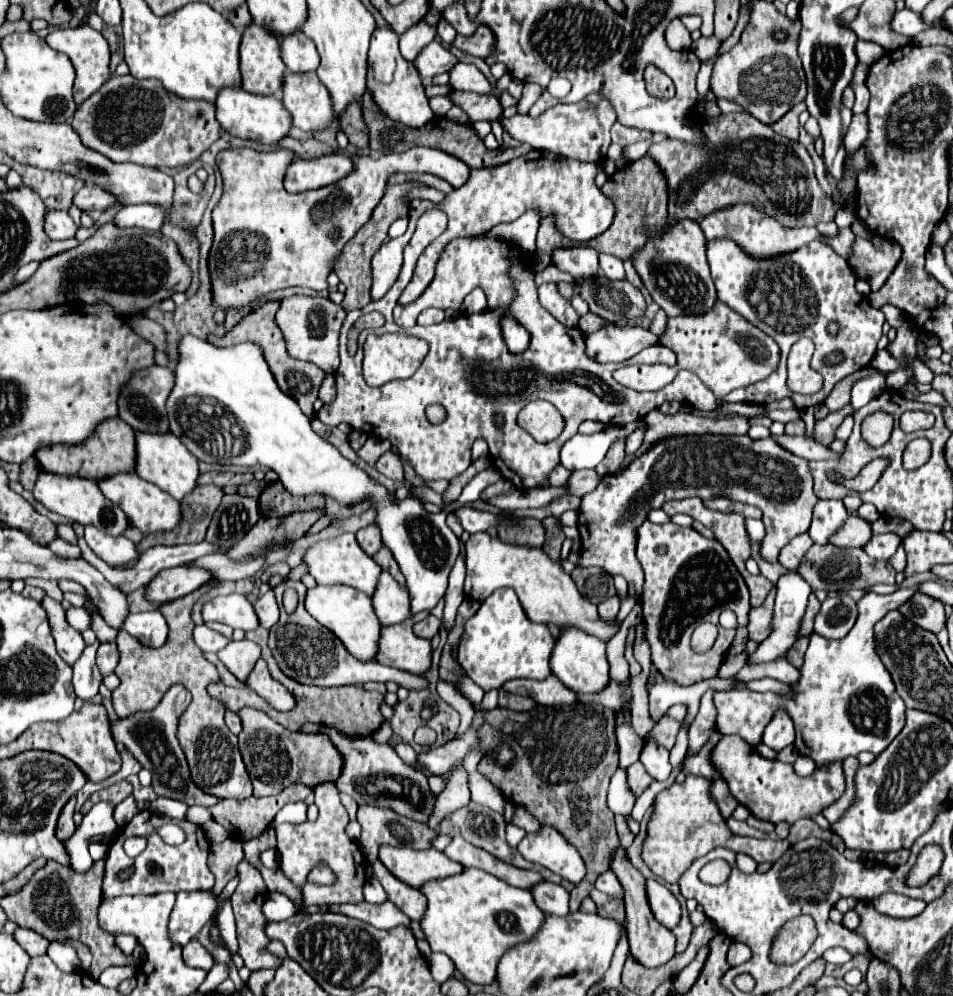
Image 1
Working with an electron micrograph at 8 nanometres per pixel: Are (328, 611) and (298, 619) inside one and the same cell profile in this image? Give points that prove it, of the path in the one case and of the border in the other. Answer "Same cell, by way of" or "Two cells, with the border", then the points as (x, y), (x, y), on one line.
Two cells, with the border (308, 590), (304, 599), (307, 612), (317, 622), (320, 622), (321, 626), (331, 629), (333, 634), (347, 647), (347, 650), (357, 658)

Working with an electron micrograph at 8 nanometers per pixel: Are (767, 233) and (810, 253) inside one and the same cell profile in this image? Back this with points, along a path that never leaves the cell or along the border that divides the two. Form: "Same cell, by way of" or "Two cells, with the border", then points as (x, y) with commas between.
Two cells, with the border (745, 250), (757, 258), (772, 258), (772, 255), (786, 254), (788, 251), (797, 250), (797, 248), (809, 242), (823, 240)

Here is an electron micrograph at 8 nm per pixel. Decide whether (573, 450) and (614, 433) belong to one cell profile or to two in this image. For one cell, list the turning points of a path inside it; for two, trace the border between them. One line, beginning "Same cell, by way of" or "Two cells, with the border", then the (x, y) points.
Same cell, by way of (593, 449)

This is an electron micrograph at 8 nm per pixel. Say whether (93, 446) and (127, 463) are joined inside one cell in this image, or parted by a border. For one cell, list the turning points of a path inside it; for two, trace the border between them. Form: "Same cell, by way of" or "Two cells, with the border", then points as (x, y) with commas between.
Same cell, by way of (110, 460)

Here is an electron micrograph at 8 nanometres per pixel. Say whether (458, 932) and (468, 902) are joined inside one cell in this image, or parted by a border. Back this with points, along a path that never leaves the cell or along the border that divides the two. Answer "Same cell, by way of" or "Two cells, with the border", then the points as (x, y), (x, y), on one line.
Same cell, by way of (451, 915)

